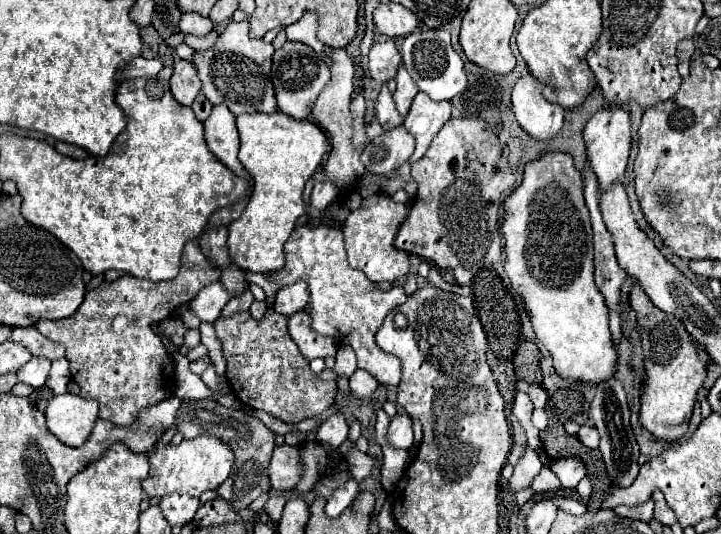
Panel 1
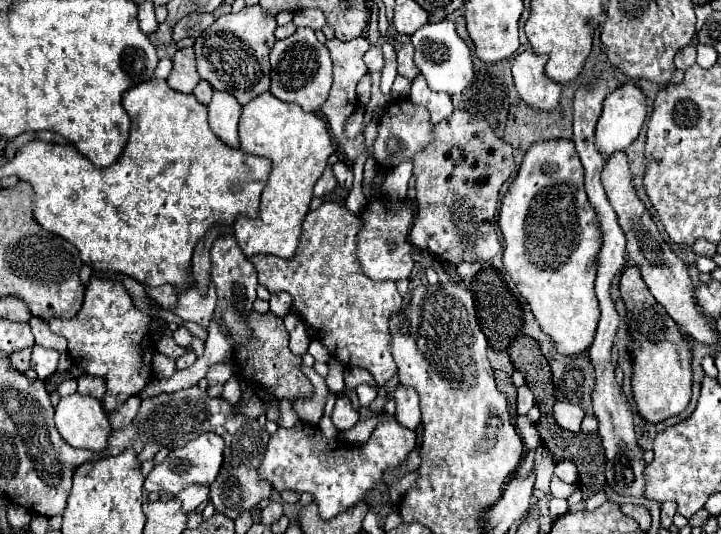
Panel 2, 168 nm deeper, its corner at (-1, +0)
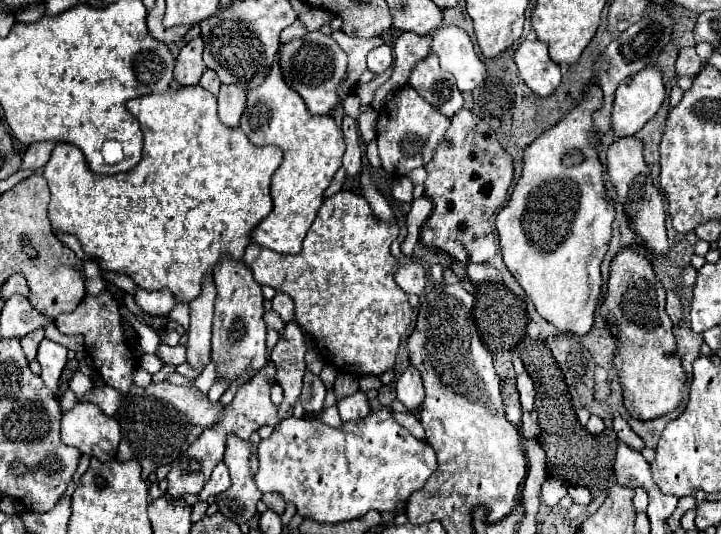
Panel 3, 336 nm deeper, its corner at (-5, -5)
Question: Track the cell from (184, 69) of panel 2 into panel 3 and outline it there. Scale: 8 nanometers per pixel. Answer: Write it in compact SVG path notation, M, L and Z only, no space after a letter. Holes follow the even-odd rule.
M194 38L180 50L174 66L174 80L180 86L196 86L200 76L204 74L206 66L202 62L202 48L204 48L202 40Z

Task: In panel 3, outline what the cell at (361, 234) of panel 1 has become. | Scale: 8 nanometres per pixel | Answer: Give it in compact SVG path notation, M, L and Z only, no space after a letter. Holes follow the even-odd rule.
M398 262L398 268L394 272L396 284L406 292L406 294L420 294L424 284L426 284L426 272L422 266L414 262Z

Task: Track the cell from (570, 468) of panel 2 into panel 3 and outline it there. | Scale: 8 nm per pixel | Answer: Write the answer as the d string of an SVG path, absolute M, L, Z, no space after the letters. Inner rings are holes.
M548 478L542 484L542 502L548 506L556 506L568 494L568 482L564 478Z

